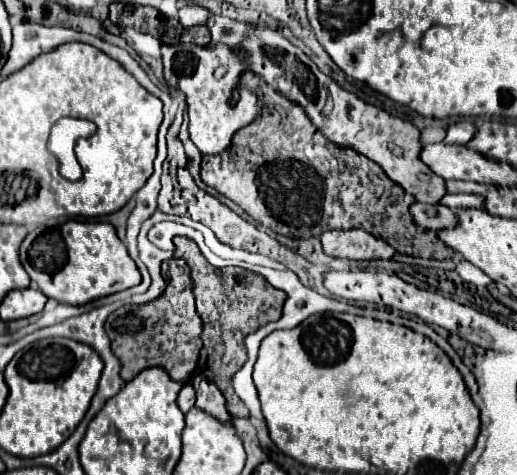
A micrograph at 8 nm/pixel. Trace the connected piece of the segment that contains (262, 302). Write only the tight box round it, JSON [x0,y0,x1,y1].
[174,238,286,416]

